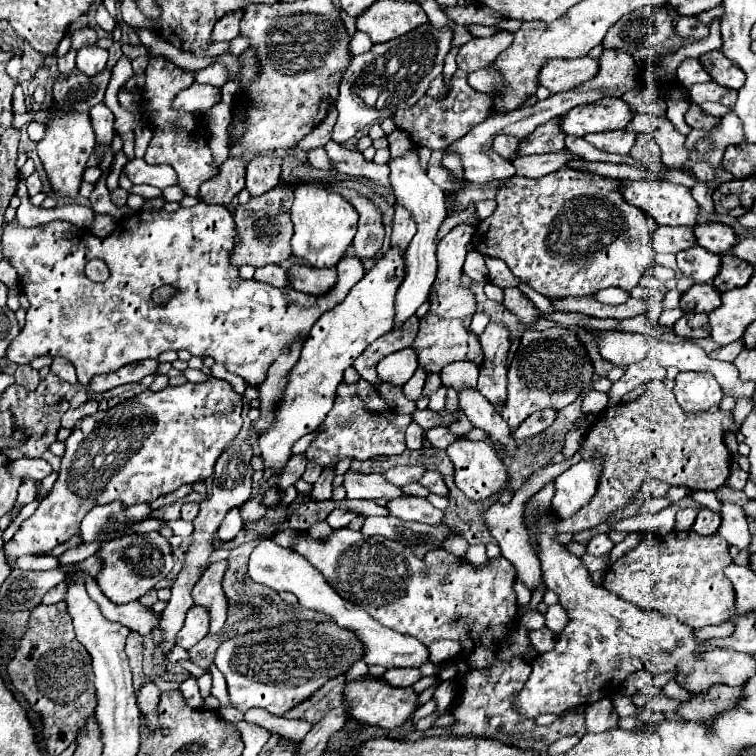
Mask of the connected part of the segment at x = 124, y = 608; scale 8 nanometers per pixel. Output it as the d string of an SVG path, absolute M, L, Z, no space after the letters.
M85 574L83 576L87 580L87 592L89 596L101 606L101 612L105 618L113 620L113 622L121 622L123 626L139 632L139 634L149 634L161 620L161 614L153 614L151 608L143 608L139 602L129 602L129 604L113 604L109 602L109 598L105 598L105 594L101 594L101 588L97 586L97 582Z

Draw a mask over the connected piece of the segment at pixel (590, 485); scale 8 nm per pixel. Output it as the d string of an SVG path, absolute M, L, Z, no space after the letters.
M581 460L579 464L571 466L555 478L557 492L553 496L553 511L558 518L570 518L581 506L589 502L589 498L593 498L601 470L601 460Z

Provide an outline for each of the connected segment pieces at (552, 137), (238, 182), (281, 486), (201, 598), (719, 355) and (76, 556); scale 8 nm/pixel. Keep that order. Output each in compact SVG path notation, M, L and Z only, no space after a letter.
M563 116L553 118L551 122L545 122L533 134L523 138L521 146L519 146L519 154L527 156L527 154L549 154L555 150L563 150L565 132L561 130L561 118Z
M237 156L227 158L221 164L221 172L217 178L205 182L201 186L201 200L207 204L227 206L233 196L237 196L245 188L245 162Z
M297 454L293 456L287 464L285 464L285 470L281 470L281 478L269 478L269 486L277 486L277 490L287 490L289 486L293 486L301 474L305 472L305 456L303 454Z
M227 560L213 562L205 570L199 584L193 588L195 604L201 604L201 606L205 606L209 610L209 616L211 616L209 634L217 634L223 628L225 618L227 618L227 598L225 598L223 586L221 586L227 564L229 564Z
M737 340L737 342L731 342L731 344L727 344L727 346L721 346L721 348L713 350L709 356L711 356L711 358L717 358L717 360L723 360L723 362L733 362L735 356L737 356L743 348L745 348L745 344L743 344L741 340Z
M101 542L81 543L78 546L67 550L58 559L60 565L72 564L83 561L92 556L102 545Z

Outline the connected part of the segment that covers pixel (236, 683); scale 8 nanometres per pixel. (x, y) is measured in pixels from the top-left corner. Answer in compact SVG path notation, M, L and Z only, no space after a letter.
M297 620L223 640L213 662L227 680L233 708L241 712L263 708L271 716L285 716L293 706L311 698L327 680L347 674L363 656L357 638L349 630L341 630L337 622Z

